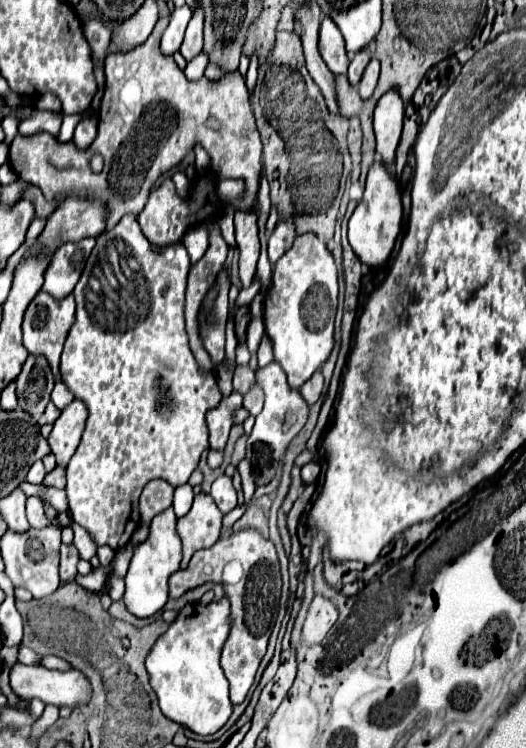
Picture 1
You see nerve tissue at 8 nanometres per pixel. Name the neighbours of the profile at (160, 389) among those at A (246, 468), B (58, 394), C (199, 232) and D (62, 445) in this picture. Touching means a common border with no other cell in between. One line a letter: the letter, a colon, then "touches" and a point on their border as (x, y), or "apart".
A: apart
B: touches (67, 387)
C: touches (186, 251)
D: touches (82, 430)

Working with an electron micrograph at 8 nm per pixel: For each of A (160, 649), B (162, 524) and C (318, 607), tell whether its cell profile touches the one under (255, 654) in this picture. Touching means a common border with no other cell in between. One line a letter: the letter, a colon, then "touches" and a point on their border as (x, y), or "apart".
A: touches (222, 650)
B: touches (168, 580)
C: apart

